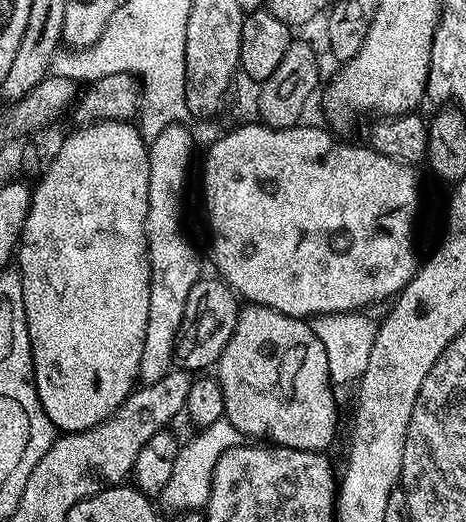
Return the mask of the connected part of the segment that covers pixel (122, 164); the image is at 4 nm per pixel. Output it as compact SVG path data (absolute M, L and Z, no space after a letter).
M101 121L80 126L59 147L55 160L47 167L43 180L34 184L31 208L19 237L17 270L23 286L23 304L31 342L31 360L35 370L37 397L56 432L88 431L104 423L127 400L139 379L141 348L145 345L145 329L149 325L149 281L151 262L147 252L147 210L149 209L149 143L134 122Z

